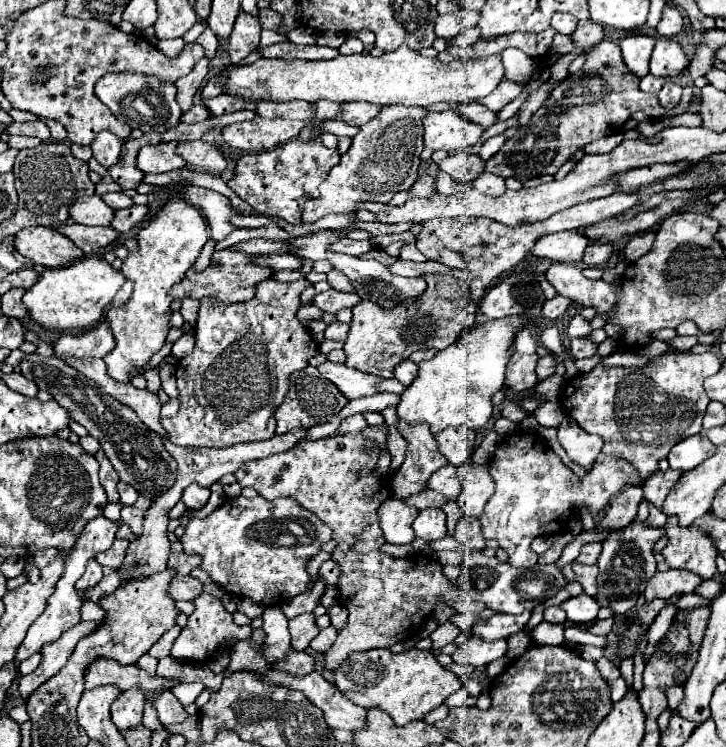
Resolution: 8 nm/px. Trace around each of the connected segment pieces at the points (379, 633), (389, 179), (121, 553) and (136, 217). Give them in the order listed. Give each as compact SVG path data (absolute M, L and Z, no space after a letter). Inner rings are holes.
M386 424L368 426L364 432L358 432L358 434L356 432L344 434L344 436L336 434L326 440L298 442L288 452L272 454L260 460L250 460L236 470L236 480L242 488L250 486L268 500L276 500L284 496L296 498L300 506L316 512L318 518L324 518L324 522L332 526L332 532L334 532L332 538L338 542L336 550L332 552L332 560L340 562L342 566L342 574L338 580L338 588L340 588L338 602L348 610L348 626L338 632L336 642L324 654L324 664L330 672L338 670L352 652L366 652L372 648L390 648L396 642L410 638L412 634L418 632L424 618L428 618L428 610L432 614L438 602L444 602L446 606L456 606L456 602L460 600L460 590L456 590L456 586L450 584L450 580L442 572L442 564L436 562L434 558L424 554L414 554L410 558L392 558L380 552L380 546L384 544L384 536L380 534L376 510L386 498L390 498L390 490L386 480L380 480L374 476L374 470L376 470L378 452L384 448L386 448Z
M382 106L376 118L360 126L360 132L352 138L350 150L342 156L342 162L334 166L328 178L320 184L320 196L304 206L302 222L316 222L326 214L352 212L360 200L390 202L396 192L408 190L414 184L420 166L422 118L426 114L428 110L422 106ZM328 208L332 210L328 212Z
M114 540L112 548L108 548L106 552L98 552L96 554L96 560L102 564L102 566L108 566L112 570L120 568L124 558L126 558L126 548L128 548L128 540Z
M130 206L124 210L116 210L116 218L112 220L112 226L120 232L120 234L128 234L132 228L142 226L144 220L148 216L148 206Z

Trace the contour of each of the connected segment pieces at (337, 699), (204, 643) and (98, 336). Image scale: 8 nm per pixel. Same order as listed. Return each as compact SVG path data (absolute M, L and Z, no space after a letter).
M270 670L268 678L264 678L260 674L258 674L258 678L262 678L264 682L270 682L270 684L282 684L282 686L304 692L304 696L324 712L324 720L330 728L356 730L364 724L366 710L362 706L354 704L352 700L348 700L344 694L340 694L340 690L318 672L294 678L280 670Z
M200 594L200 598L194 600L196 610L190 614L188 624L182 628L180 636L172 644L172 658L182 662L210 662L212 656L220 648L228 648L228 640L248 640L252 636L250 626L236 626L232 622L232 614L226 612L222 602L214 596Z
M100 322L94 330L84 334L64 334L54 344L56 358L104 358L114 350L114 338L106 322Z

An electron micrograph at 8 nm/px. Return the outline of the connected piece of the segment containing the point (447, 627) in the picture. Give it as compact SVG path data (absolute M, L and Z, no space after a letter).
M454 622L440 624L438 630L434 630L434 632L430 634L430 638L432 638L432 648L434 648L434 650L440 650L440 648L444 648L446 644L452 644L458 634L460 634L460 630L458 630L458 626L456 626Z

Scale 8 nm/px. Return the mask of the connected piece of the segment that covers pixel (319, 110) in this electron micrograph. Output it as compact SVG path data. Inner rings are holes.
M319 100L313 104L316 108L315 118L318 122L325 122L326 120L334 120L336 114L340 112L340 104L338 102L331 102L327 100Z

